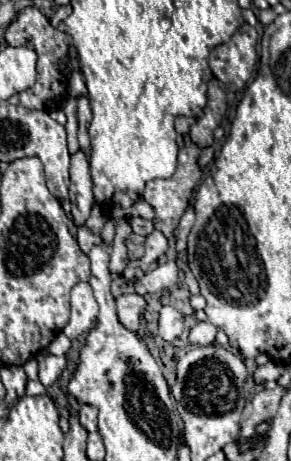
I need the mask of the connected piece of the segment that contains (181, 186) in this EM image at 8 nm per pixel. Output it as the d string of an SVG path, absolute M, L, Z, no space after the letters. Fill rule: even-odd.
M184 137L184 141L186 141L186 145L184 145L182 151L180 151L176 173L174 173L172 177L168 177L168 179L148 181L148 183L146 183L146 189L144 189L144 201L150 203L150 205L154 207L154 211L156 211L154 227L156 227L158 231L162 231L168 239L174 237L174 231L176 231L176 227L178 227L178 221L180 221L184 209L188 207L188 199L190 199L190 195L192 195L192 191L194 191L194 187L198 185L200 175L202 175L200 169L198 169L198 163L196 163L196 161L198 161L198 155L200 155L200 149L198 149L188 137Z

